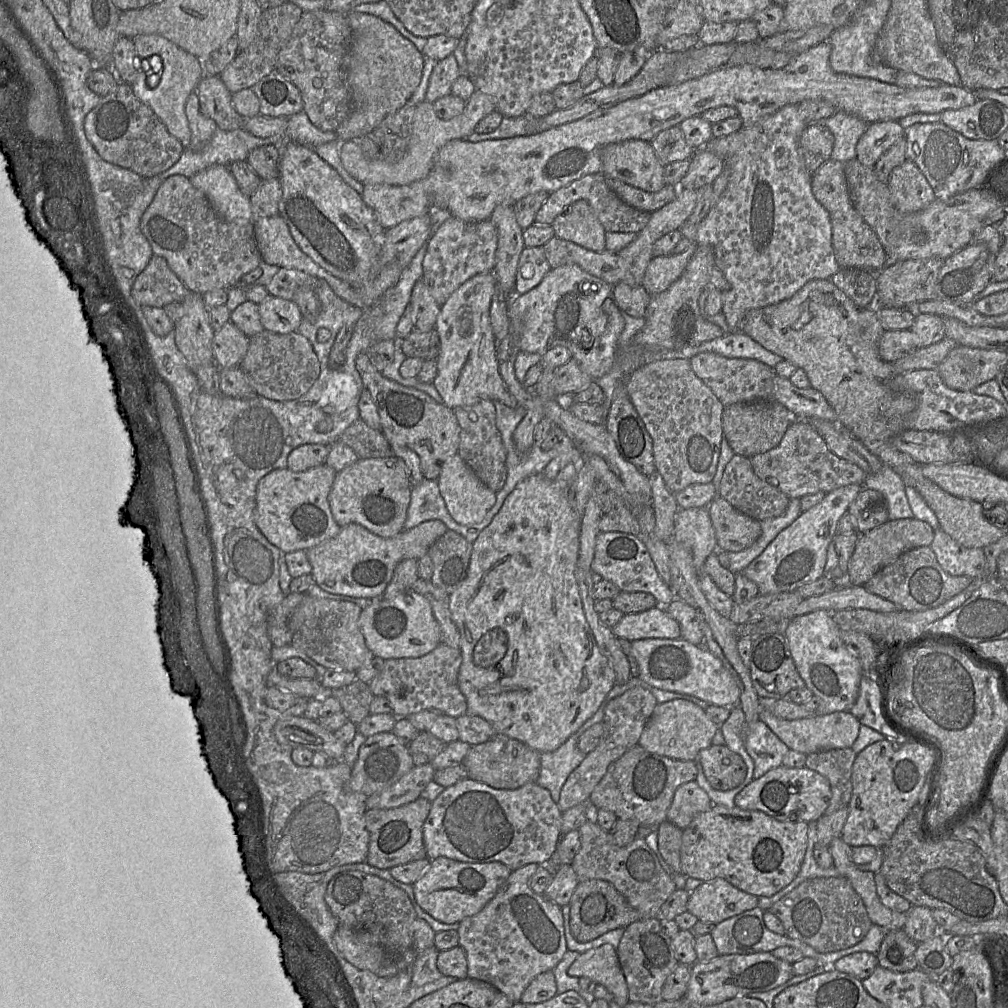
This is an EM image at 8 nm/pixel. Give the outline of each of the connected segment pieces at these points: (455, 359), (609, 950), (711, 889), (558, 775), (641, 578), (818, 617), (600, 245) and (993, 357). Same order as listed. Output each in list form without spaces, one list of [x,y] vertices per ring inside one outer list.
[[[493,271],[478,274],[463,283],[441,305],[434,327],[440,338],[440,351],[436,358],[437,375],[432,384],[442,403],[452,409],[482,399],[512,408],[518,405],[499,373],[496,338],[490,322],[490,307],[496,289],[497,278]]]
[[[603,944],[580,953],[569,967],[568,974],[572,977],[587,977],[603,985],[612,993],[613,1000],[620,1007],[630,1001],[617,950],[611,944]]]
[[[723,878],[703,881],[689,894],[687,911],[699,921],[717,924],[758,906],[758,897],[746,893]]]
[[[580,728],[558,749],[540,753],[541,768],[536,782],[549,790],[556,803],[559,801],[561,789],[569,774],[587,755],[578,748],[581,735],[582,729]]]
[[[600,532],[596,537],[591,571],[599,574],[604,580],[614,583],[620,591],[652,594],[662,607],[676,598],[671,587],[657,572],[645,543],[638,536],[629,533]]]
[[[819,609],[803,615],[795,616],[783,625],[783,635],[786,637],[795,667],[805,682],[805,687],[819,698],[819,705],[815,711],[805,709],[801,704],[792,703],[786,699],[761,698],[761,709],[765,708],[776,717],[785,720],[809,718],[839,711],[849,711],[857,700],[859,685],[864,675],[858,658],[845,646],[840,638],[840,627],[832,617],[832,612]]]
[[[585,200],[573,203],[551,224],[555,237],[578,244],[595,252],[605,248],[606,231],[593,208]]]
[[[957,345],[937,370],[949,388],[973,391],[977,386],[995,379],[1006,356],[1007,352],[1004,350]]]

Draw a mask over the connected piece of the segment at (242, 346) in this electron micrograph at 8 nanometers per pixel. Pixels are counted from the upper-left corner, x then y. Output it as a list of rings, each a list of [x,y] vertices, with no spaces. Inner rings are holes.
[[[228,321],[215,331],[213,359],[220,369],[240,366],[246,356],[250,338]]]

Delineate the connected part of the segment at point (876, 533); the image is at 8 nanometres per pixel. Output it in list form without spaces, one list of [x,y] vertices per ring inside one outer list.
[[[906,518],[890,521],[860,534],[853,555],[847,568],[849,585],[863,585],[881,568],[894,562],[900,555],[914,548],[930,546],[934,538],[932,527],[916,518]]]

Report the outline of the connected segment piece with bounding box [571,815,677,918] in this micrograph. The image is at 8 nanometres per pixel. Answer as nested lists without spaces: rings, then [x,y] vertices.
[[[588,815],[586,818],[587,821],[578,829],[580,849],[571,863],[578,880],[608,881],[639,912],[641,918],[655,917],[661,905],[677,889],[672,875],[662,867],[645,838],[634,838],[625,846],[617,846],[613,843],[609,830],[591,822]]]

